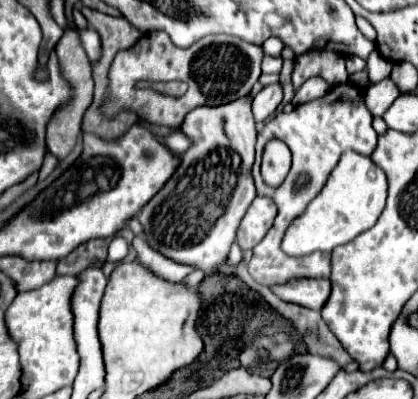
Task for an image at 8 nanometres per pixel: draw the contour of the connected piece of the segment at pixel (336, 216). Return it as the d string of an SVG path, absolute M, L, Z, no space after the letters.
M352 150L344 152L338 166L332 170L322 192L308 204L306 212L292 222L282 240L282 250L290 256L306 256L316 250L332 252L336 246L348 244L358 234L370 230L384 210L386 202L386 174L372 164L368 156Z

